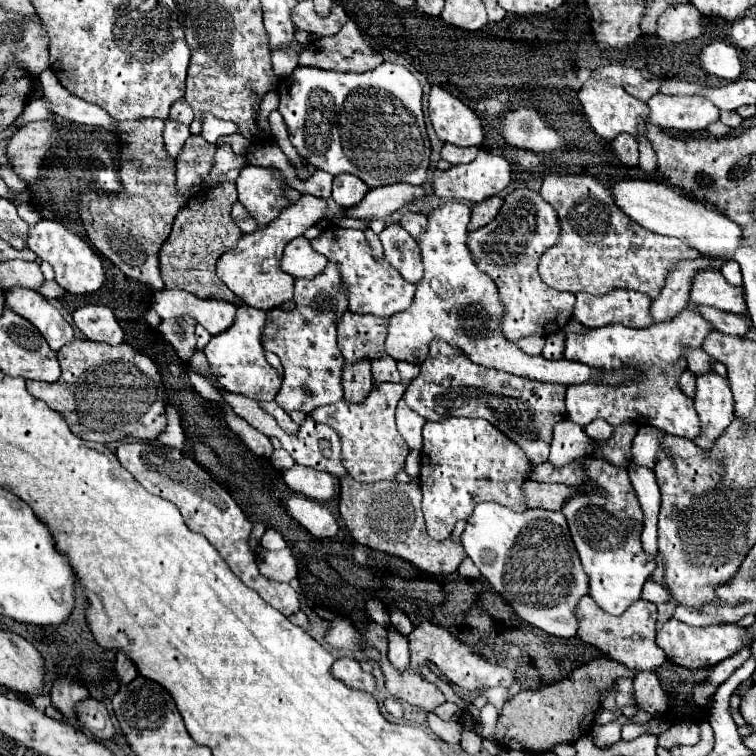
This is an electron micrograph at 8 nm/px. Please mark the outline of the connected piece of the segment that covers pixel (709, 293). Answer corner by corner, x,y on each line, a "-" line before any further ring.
701,269
691,281
691,301
709,305
727,313
743,313
747,309
745,299
741,301
741,287
733,287
715,269

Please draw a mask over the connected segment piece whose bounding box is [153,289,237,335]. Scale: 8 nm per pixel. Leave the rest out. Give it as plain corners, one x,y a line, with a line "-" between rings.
163,289
153,295
153,309
161,319
189,315
201,323
211,335
219,335
233,325
237,307
233,303
199,299
181,289

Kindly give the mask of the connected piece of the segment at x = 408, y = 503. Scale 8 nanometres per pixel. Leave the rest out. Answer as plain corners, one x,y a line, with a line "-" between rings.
341,477
339,513
353,539
359,541
361,545
401,557
411,565
415,565
419,571
431,575
455,573
461,561
467,557
465,549
459,541
453,539
433,541
427,535
419,497
421,497
419,483
399,483
399,481
359,483
353,477

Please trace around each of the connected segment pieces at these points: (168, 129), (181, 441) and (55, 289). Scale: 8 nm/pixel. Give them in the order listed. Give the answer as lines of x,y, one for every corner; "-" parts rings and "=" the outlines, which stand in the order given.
165,119
165,129
163,129
163,139
165,139
165,151
171,159
177,159
181,153
185,141
191,137
191,131
187,125
181,125
173,119
=
167,405
165,415
167,415
167,427
165,427
165,431
157,437
157,443
159,443
159,445
165,445
165,447
173,447
173,449
183,451
187,437
185,437
185,431
183,431
177,407
175,407
175,405
=
45,281
41,287
39,287
39,293
47,299
59,299
65,295
65,289
57,283
57,281

